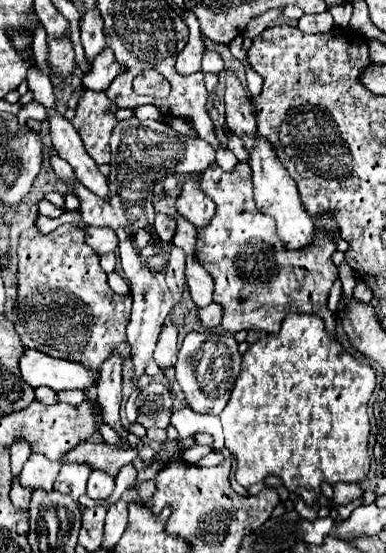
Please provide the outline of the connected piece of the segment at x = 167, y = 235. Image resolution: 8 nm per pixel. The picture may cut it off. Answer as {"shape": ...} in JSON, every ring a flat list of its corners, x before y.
{"shape":[[157,213,153,225,155,225,157,235,159,235,163,241,173,241,173,235,175,235,175,229,177,229,177,221,175,221,171,215]]}

